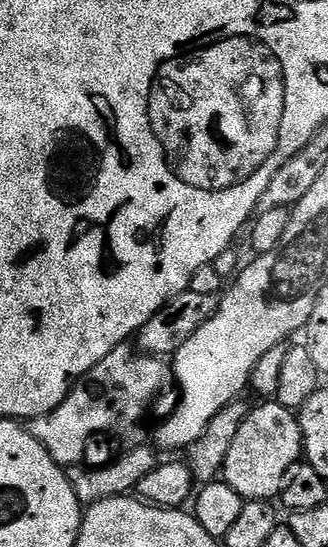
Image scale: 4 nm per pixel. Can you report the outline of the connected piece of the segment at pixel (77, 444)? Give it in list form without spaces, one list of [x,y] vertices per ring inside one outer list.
[[[129,345],[116,347],[114,351],[107,353],[107,357],[103,357],[103,361],[99,361],[99,365],[95,365],[83,378],[78,379],[54,411],[28,420],[27,429],[62,468],[84,464],[85,454],[96,443],[101,446],[106,460],[116,459],[123,450],[121,442],[128,435],[136,433],[137,426],[148,417],[149,406],[157,398],[158,416],[170,415],[177,406],[178,396],[173,392],[175,380],[172,366],[162,356],[134,351]]]

